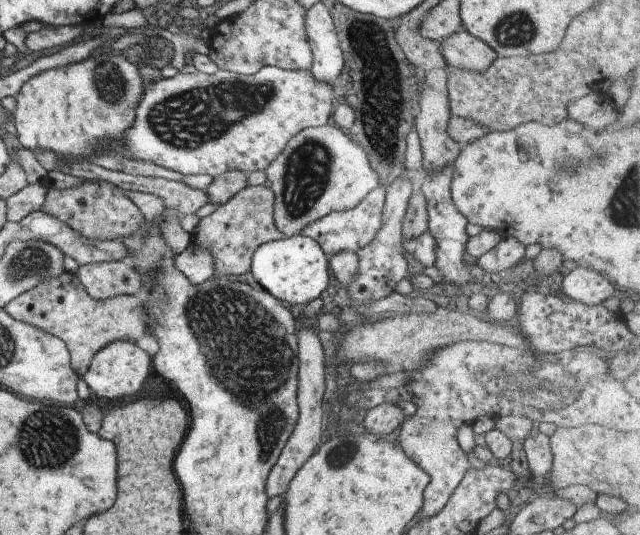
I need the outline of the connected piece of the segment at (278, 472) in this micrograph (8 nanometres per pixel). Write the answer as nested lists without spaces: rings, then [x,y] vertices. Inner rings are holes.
[[[301,329],[301,332],[297,334],[297,359],[299,359],[297,407],[299,407],[299,417],[297,417],[297,423],[295,423],[295,429],[293,429],[291,437],[288,437],[279,459],[269,472],[267,478],[268,499],[285,495],[285,491],[289,489],[291,480],[295,477],[297,471],[317,451],[321,442],[321,432],[325,429],[325,425],[322,423],[323,409],[321,407],[325,393],[325,361],[327,361],[327,355],[325,355],[325,349],[323,349],[321,339],[319,339],[317,333],[313,333],[311,329]]]

